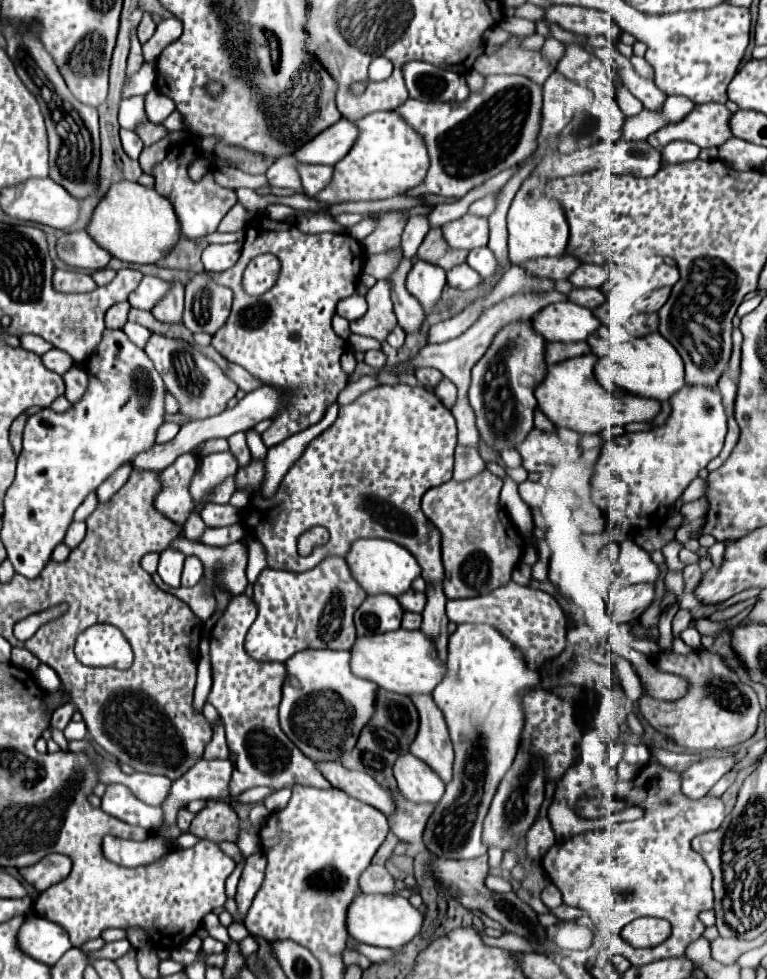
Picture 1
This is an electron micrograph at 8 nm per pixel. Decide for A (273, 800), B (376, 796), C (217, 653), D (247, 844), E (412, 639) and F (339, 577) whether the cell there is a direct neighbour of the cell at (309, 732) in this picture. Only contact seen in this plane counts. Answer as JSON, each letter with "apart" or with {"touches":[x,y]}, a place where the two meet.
{"A":"apart","B":{"touches":[327,761]},"C":{"touches":[280,725]},"D":"apart","E":{"touches":[358,675]},"F":{"touches":[316,648]}}

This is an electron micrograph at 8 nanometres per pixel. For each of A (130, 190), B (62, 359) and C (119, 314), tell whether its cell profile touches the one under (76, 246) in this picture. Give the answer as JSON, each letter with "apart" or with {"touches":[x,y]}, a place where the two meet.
{"A":{"touches":[98,243]},"B":"apart","C":"apart"}

